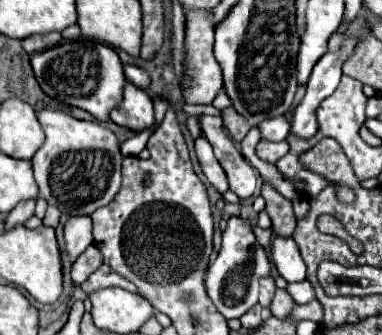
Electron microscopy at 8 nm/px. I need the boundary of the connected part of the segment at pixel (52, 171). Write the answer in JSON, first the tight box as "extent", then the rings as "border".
{"extent":[31,111,121,215],"border":[[[39,111],[37,119],[45,131],[47,141],[37,149],[37,153],[31,159],[33,165],[33,175],[37,179],[39,187],[39,197],[43,197],[49,205],[57,207],[61,213],[67,215],[91,215],[95,209],[105,207],[115,193],[121,187],[121,151],[119,151],[119,141],[113,131],[99,123],[91,121],[79,121],[63,111]]]}

